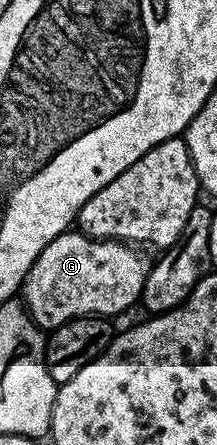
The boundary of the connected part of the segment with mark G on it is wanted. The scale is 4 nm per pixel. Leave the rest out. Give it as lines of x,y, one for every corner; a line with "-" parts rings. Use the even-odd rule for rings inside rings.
78,229
65,230
33,261
33,269
23,278
21,302
47,333
74,319
119,315
142,300
145,277
151,272
151,263
135,251
118,239
90,239

